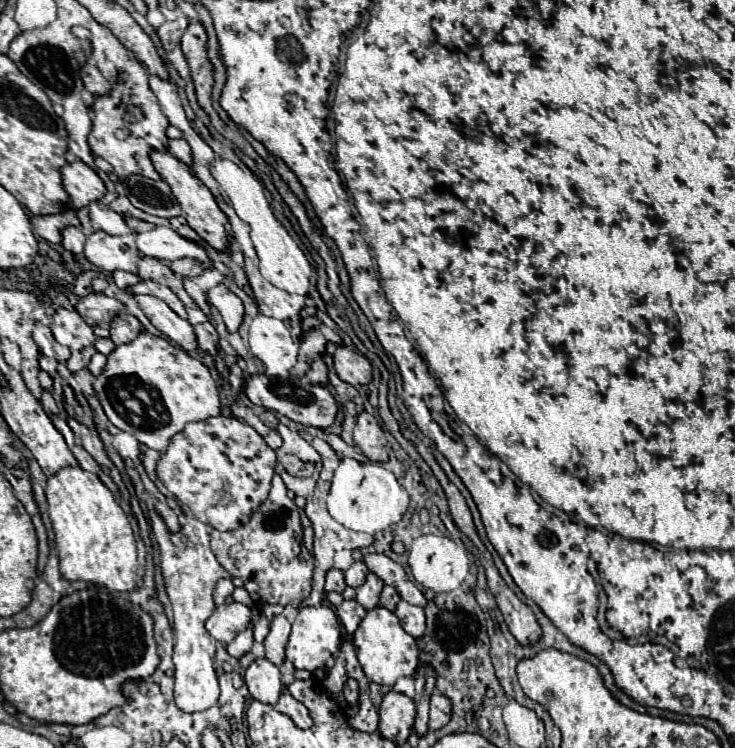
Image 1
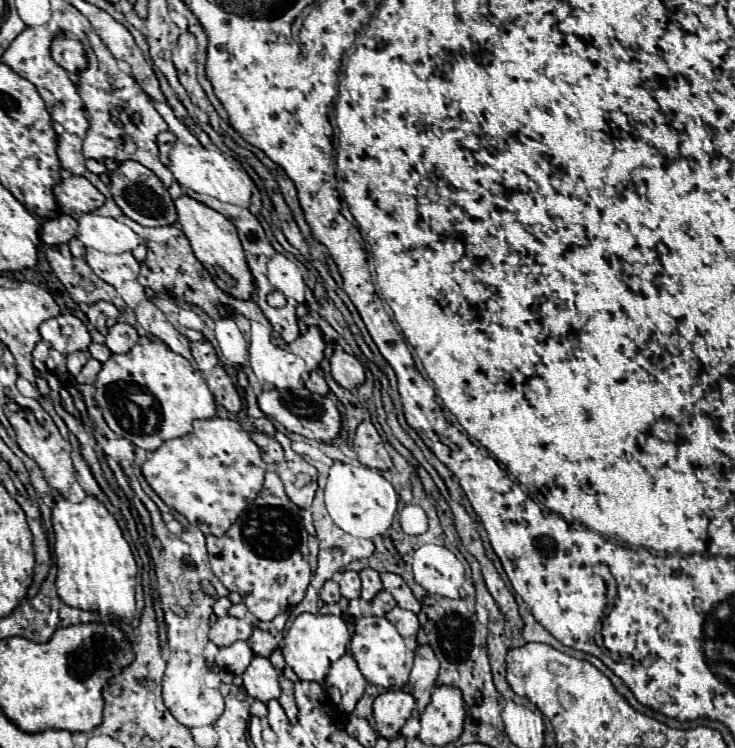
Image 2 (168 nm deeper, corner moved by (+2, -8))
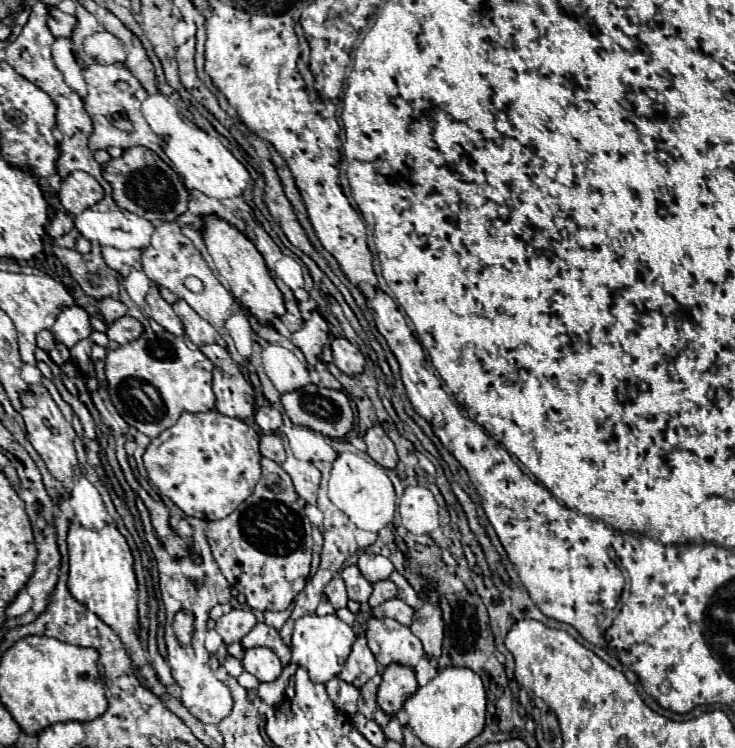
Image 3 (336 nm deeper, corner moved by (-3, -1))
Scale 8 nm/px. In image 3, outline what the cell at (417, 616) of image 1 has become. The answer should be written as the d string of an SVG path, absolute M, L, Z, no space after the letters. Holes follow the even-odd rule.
M389 599L389 601L385 601L385 603L377 605L377 607L373 607L373 609L371 609L371 615L377 617L377 619L379 619L379 617L393 617L393 619L397 619L399 623L403 623L403 625L409 627L411 617L413 617L413 609L411 609L407 603L403 603L401 599Z

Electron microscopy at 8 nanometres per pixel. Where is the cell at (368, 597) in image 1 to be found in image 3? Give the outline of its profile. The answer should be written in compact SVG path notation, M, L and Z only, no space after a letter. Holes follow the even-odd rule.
M361 553L359 561L357 561L359 571L365 575L365 579L369 579L369 583L387 579L393 573L393 563L383 557L383 555L375 555L375 553Z

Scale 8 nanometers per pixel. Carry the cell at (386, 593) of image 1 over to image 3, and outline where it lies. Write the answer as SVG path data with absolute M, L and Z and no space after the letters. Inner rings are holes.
M389 579L375 581L373 583L373 593L369 597L369 605L377 607L379 603L383 603L387 599L393 599L393 597L397 597L397 587L395 587L393 581L389 581Z

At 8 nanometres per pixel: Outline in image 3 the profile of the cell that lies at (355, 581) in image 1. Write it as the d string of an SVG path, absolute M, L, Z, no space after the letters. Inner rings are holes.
M355 565L345 567L345 569L341 571L341 577L343 577L345 585L347 585L349 599L353 599L353 601L357 601L357 603L365 603L365 601L369 599L373 587L371 587L371 583L361 575L361 571L359 571Z

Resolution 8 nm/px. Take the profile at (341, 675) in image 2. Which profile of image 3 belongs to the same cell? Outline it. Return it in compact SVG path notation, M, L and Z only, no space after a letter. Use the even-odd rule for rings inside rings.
M365 633L357 635L353 647L351 647L351 653L343 665L343 671L341 671L341 679L347 681L347 683L353 683L355 687L361 687L365 685L373 675L377 673L377 661L375 661L375 655L371 653L369 645L367 645L367 637Z

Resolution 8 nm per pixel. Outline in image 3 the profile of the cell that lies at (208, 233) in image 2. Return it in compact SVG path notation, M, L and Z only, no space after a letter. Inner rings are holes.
M215 215L205 217L205 229L203 229L205 247L213 259L213 265L221 279L225 279L229 291L235 295L235 299L251 313L261 325L273 325L275 319L281 319L285 315L285 301L283 293L277 289L275 281L269 275L269 269L261 257L261 253L253 247L241 231L225 223L223 219L217 219Z

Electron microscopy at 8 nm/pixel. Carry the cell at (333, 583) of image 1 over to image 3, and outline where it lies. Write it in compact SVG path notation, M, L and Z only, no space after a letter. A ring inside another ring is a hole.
M337 575L329 581L329 585L325 587L325 595L329 599L329 603L335 607L335 609L341 609L341 607L347 607L347 591L345 591L345 583L343 579Z

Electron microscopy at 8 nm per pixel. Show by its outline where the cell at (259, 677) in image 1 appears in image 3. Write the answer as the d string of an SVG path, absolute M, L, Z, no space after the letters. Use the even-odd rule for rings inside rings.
M267 647L247 649L243 659L241 659L241 663L243 663L245 671L255 675L261 683L275 681L281 675L281 671L283 671L279 657L271 649L267 649Z

